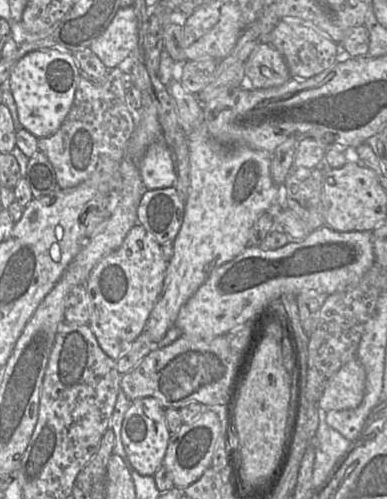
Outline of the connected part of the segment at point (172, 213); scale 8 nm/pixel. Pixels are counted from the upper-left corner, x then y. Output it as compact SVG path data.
M176 188L146 190L137 209L137 223L151 233L160 245L173 243L184 219L185 202L183 202Z

